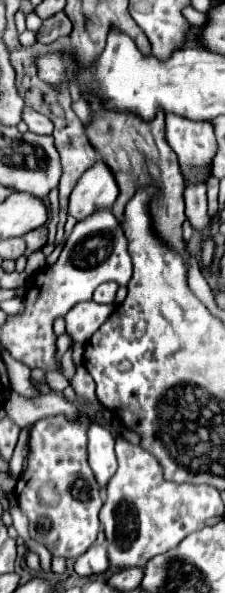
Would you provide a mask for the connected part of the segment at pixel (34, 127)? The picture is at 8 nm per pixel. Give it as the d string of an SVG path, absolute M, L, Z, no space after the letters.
M26 107L26 109L24 109L24 123L28 125L28 129L30 129L32 133L38 133L38 135L50 135L52 129L54 129L52 121L50 121L46 115L34 111L32 107Z

